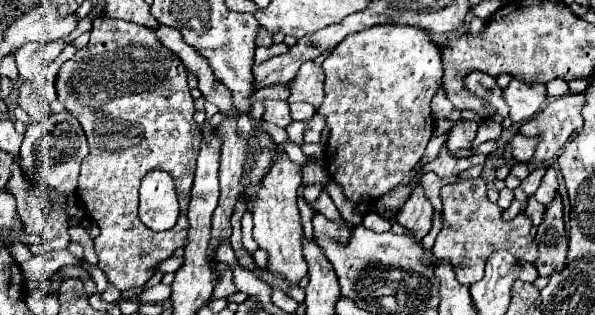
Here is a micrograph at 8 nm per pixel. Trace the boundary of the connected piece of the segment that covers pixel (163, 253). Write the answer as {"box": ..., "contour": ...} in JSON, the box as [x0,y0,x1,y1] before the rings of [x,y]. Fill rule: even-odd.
{"box":[56,16,202,292],"contour":[[[98,16],[92,26],[90,44],[78,50],[76,58],[68,60],[60,68],[56,90],[58,100],[82,124],[90,146],[90,154],[82,162],[76,196],[84,204],[82,208],[86,210],[86,214],[100,226],[100,236],[94,240],[94,250],[100,258],[98,266],[116,290],[124,292],[128,288],[140,288],[152,278],[156,266],[168,260],[174,250],[186,246],[188,240],[186,212],[190,204],[190,188],[196,168],[194,162],[198,156],[198,146],[202,142],[202,130],[194,120],[196,108],[186,84],[186,68],[172,50],[164,48],[162,42],[156,42],[152,30],[122,22],[118,18]],[[150,170],[166,170],[176,184],[180,216],[176,226],[166,232],[152,232],[142,226],[138,218],[138,188],[142,178]]]}

